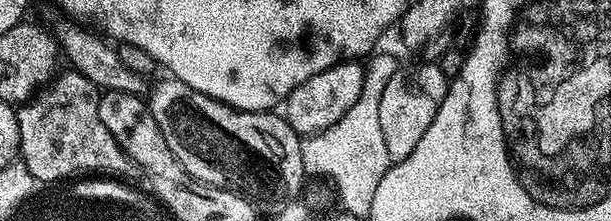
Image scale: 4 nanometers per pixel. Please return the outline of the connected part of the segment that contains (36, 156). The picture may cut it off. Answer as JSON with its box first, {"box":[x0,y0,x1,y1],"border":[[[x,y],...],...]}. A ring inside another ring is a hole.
{"box":[17,69,141,184],"border":[[[74,69],[67,70],[68,72],[62,77],[62,75],[43,93],[38,97],[32,98],[30,101],[22,104],[18,108],[17,114],[19,117],[19,155],[24,165],[29,169],[29,173],[32,174],[34,180],[40,184],[43,183],[55,183],[58,179],[67,179],[70,175],[72,177],[83,177],[88,173],[98,173],[103,177],[118,177],[123,181],[133,181],[131,179],[140,178],[141,172],[137,161],[133,161],[126,155],[121,149],[121,145],[117,145],[117,141],[113,137],[113,133],[109,133],[109,129],[105,129],[105,125],[101,122],[101,113],[99,112],[99,96],[101,94],[100,88],[93,85],[93,81],[89,81],[84,75],[79,74]]]}

